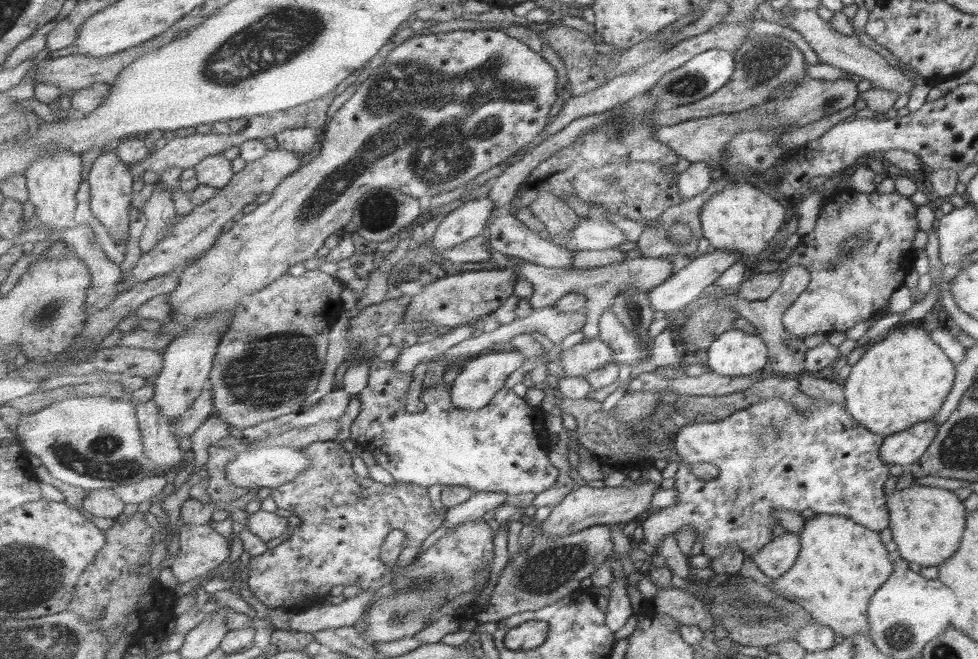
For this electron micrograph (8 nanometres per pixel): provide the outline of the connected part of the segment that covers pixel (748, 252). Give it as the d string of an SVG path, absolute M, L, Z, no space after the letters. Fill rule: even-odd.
M746 181L725 185L725 190L715 192L705 204L702 212L703 238L715 249L729 249L740 254L747 267L757 264L757 256L771 244L779 226L784 224L785 210L774 198Z

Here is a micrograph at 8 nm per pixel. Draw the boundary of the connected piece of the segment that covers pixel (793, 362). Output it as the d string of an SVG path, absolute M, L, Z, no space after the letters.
M791 266L785 270L781 276L781 283L777 289L764 301L747 301L737 295L735 288L732 290L718 290L709 291L709 301L715 300L718 304L726 306L735 311L740 317L743 317L753 328L754 334L757 334L765 343L768 356L767 370L773 370L780 376L799 376L804 374L804 356L808 349L803 345L802 338L798 336L787 334L783 328L780 318L783 311L797 298L797 295L806 288L808 283L808 273L801 266Z

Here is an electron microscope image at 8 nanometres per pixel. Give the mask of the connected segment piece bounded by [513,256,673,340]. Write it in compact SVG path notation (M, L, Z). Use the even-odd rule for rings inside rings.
M641 256L629 259L621 264L611 264L593 269L547 268L535 264L533 261L521 262L513 266L519 272L520 278L531 282L533 294L530 298L532 306L542 309L547 306L555 306L558 300L567 293L579 293L588 298L588 321L582 330L585 340L597 339L600 336L600 318L604 312L614 303L616 296L622 290L628 288L640 288L650 293L656 286L663 284L673 275L673 263L668 257Z

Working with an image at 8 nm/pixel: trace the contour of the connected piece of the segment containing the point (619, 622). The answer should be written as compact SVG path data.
M619 577L613 579L613 584L610 586L610 598L608 610L606 612L606 622L610 630L617 632L623 626L627 626L629 618L633 615L633 606L625 588L625 582Z

